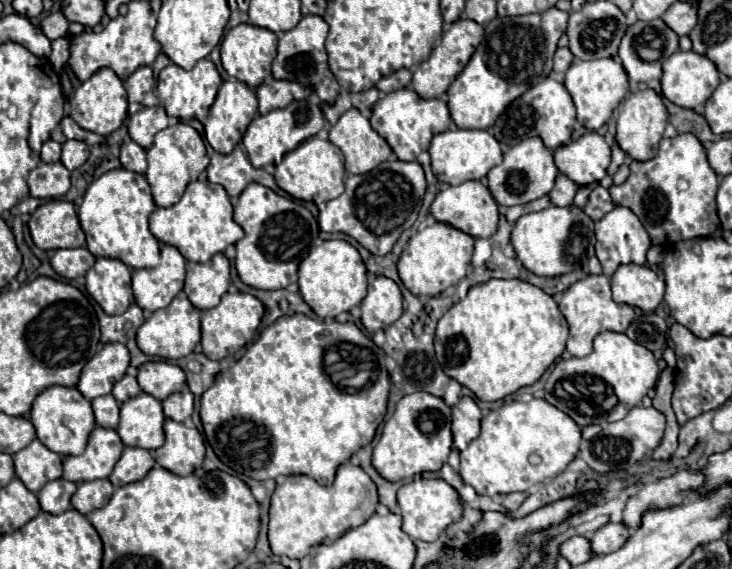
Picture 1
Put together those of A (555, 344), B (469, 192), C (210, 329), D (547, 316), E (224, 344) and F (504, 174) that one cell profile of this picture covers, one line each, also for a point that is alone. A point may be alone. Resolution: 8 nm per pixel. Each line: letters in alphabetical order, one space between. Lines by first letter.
A D
B
C E
F

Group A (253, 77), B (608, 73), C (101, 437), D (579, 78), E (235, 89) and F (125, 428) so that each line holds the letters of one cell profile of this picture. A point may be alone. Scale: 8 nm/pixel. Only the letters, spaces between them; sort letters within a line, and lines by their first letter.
A
B D
C
E
F

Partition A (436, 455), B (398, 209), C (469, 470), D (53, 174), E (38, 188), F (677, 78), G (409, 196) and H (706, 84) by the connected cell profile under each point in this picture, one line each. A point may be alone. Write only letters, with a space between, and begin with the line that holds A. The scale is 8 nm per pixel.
A
B G
C
D E
F H

